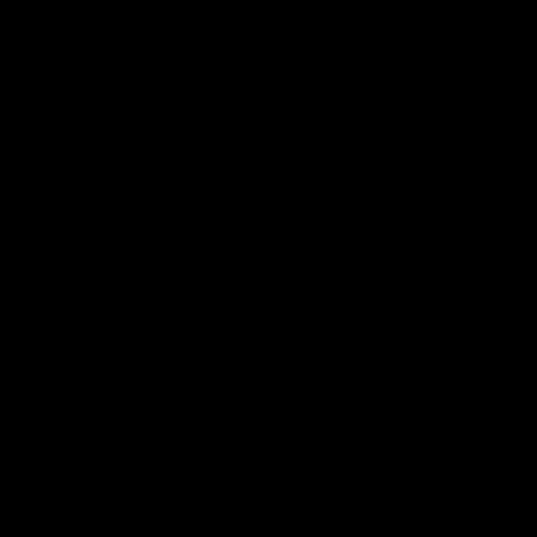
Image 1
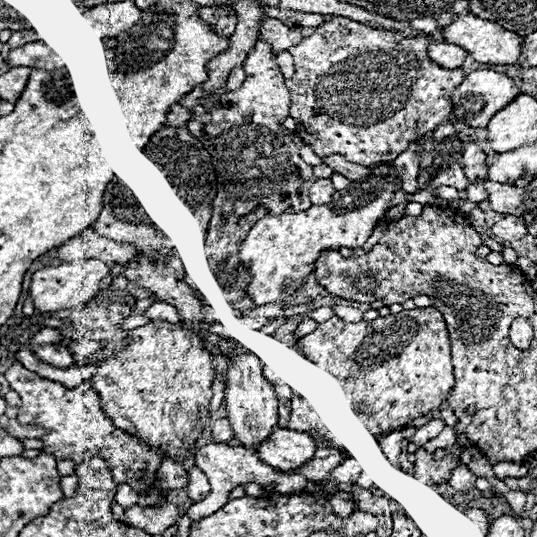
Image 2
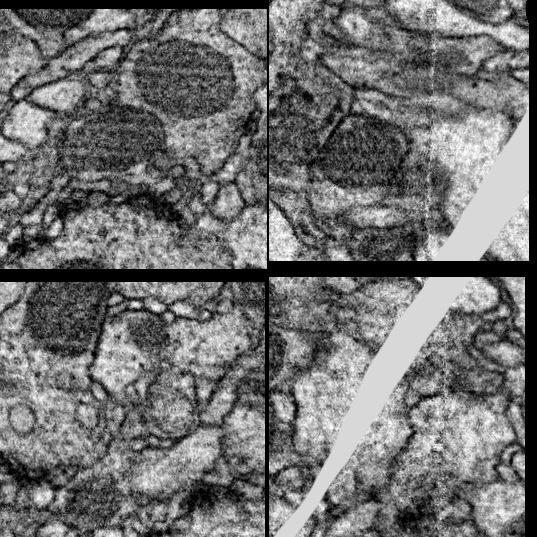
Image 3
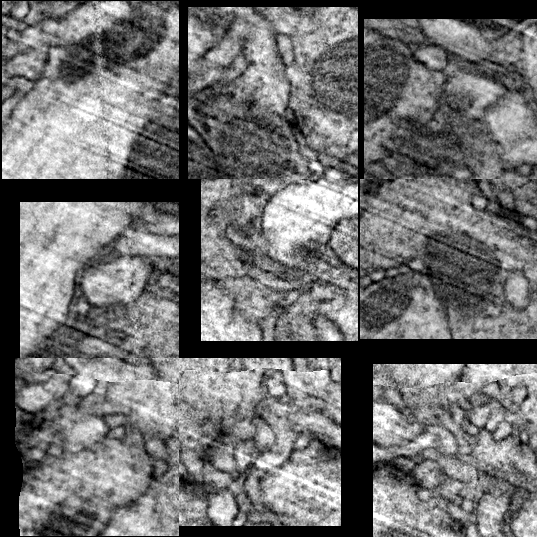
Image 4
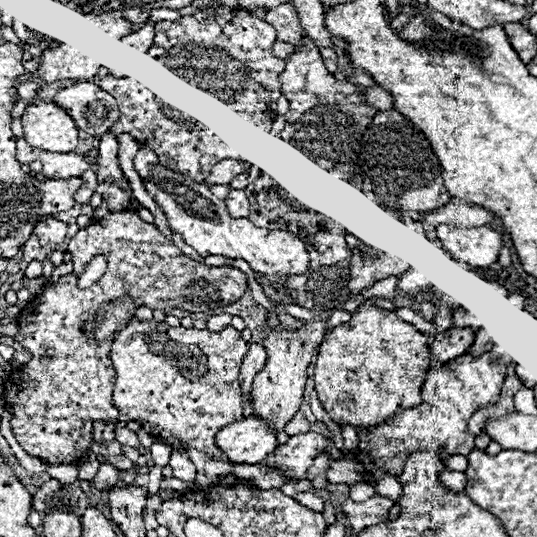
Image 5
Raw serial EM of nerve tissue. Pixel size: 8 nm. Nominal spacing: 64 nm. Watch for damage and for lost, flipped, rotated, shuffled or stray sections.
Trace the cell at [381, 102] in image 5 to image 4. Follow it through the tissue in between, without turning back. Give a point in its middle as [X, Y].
[166, 107]

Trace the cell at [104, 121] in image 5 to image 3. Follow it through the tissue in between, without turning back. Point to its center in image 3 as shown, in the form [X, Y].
[62, 95]

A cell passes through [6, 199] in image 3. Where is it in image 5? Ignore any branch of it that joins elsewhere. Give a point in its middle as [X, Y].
[49, 232]

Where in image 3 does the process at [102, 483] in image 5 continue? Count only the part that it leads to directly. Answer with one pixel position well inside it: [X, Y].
[58, 506]

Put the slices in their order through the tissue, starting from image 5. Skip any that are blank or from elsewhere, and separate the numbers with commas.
5, 2, 4, 3

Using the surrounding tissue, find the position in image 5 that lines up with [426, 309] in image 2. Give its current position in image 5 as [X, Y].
[139, 323]

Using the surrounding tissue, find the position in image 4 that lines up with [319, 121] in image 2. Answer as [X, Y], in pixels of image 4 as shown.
[317, 110]

